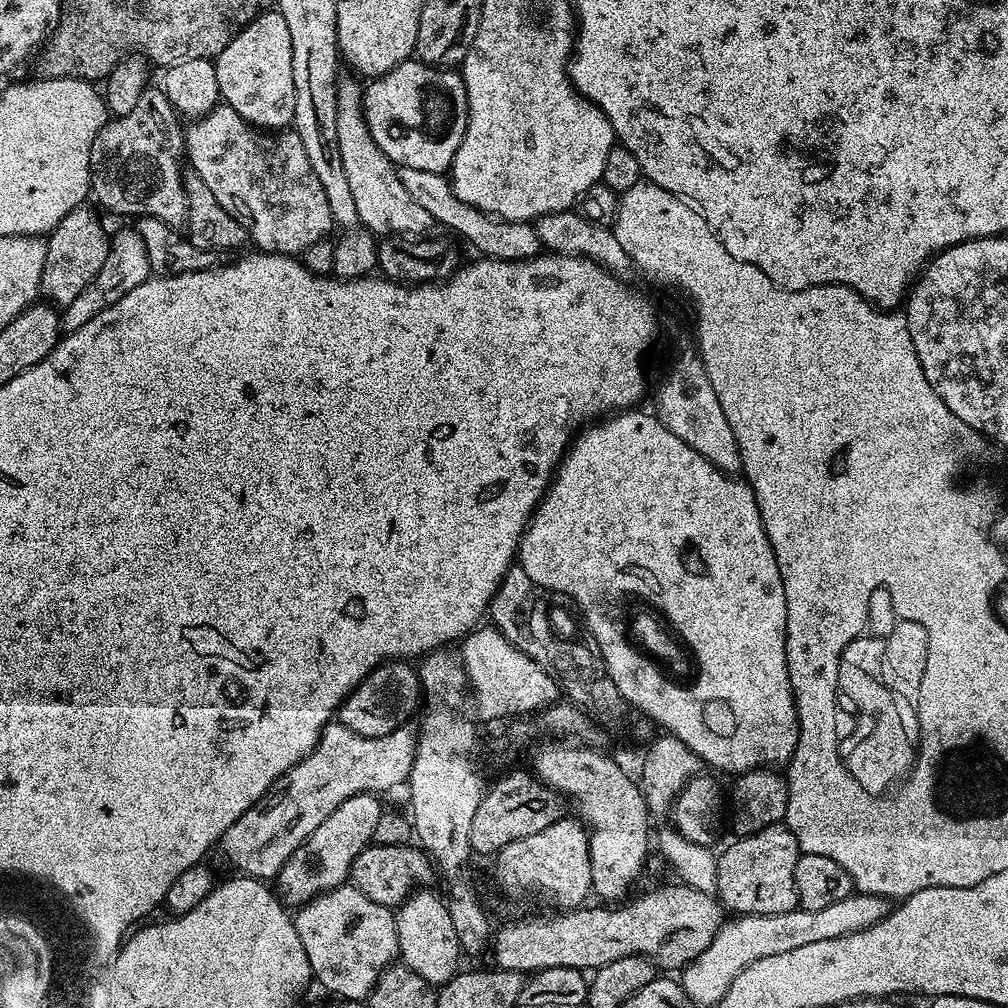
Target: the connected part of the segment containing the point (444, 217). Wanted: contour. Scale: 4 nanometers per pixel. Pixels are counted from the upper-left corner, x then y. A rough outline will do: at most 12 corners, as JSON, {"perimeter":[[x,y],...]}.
{"perimeter":[[399,169],[410,198],[489,260],[528,260],[535,227],[454,194],[447,175]]}

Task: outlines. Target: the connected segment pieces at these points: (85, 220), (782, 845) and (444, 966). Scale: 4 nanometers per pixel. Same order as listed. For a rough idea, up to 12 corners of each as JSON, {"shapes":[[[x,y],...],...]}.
{"shapes":[[[89,205],[47,237],[40,292],[66,306],[86,290],[111,241]],[[781,822],[716,857],[729,913],[798,906],[798,838]],[[416,890],[395,913],[398,956],[433,986],[461,967],[445,897]]]}

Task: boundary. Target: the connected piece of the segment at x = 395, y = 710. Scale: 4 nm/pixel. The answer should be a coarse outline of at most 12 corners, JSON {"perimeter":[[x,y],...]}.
{"perimeter":[[375,668],[338,720],[378,738],[405,727],[421,704],[419,671]]}

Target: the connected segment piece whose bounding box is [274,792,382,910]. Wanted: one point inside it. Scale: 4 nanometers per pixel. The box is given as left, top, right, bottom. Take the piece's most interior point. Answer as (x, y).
(324, 862)

